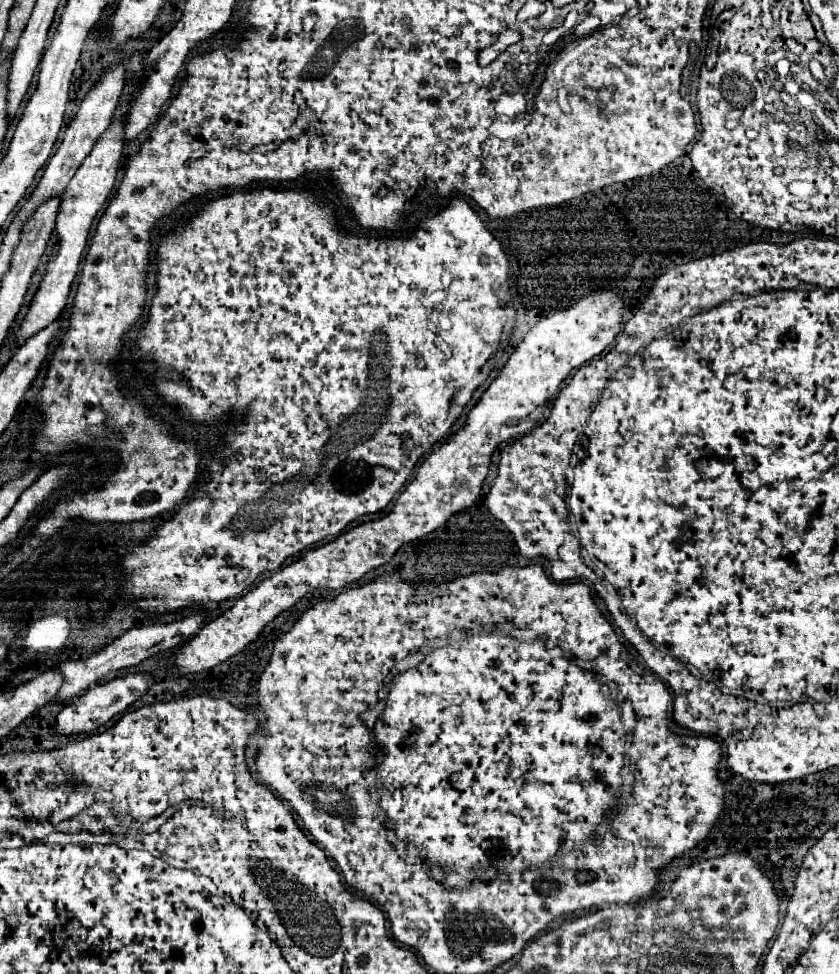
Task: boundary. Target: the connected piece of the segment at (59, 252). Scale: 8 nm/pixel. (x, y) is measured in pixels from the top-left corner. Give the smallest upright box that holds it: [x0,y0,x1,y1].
[17,102,127,346]

